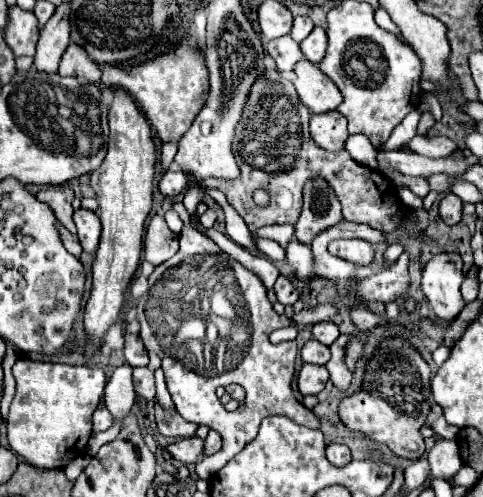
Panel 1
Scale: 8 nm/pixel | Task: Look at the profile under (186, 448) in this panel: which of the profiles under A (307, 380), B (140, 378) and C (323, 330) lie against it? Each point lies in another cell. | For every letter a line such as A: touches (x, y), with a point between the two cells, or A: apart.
A: apart
B: apart
C: apart

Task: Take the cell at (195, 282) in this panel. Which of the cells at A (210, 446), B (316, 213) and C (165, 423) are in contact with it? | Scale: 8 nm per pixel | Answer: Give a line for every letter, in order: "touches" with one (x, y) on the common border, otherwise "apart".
A: touches (221, 444)
B: apart
C: touches (184, 419)

